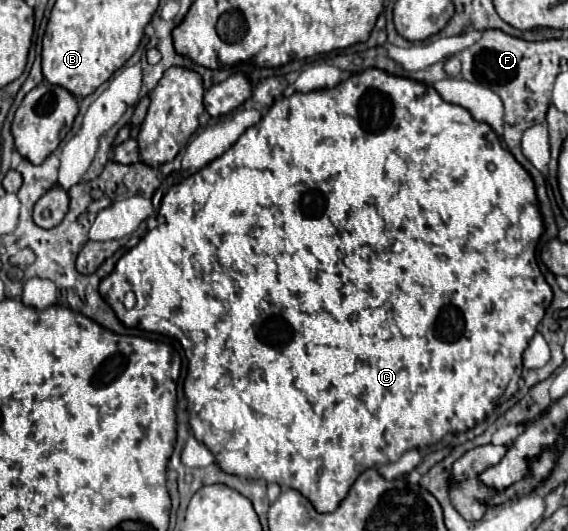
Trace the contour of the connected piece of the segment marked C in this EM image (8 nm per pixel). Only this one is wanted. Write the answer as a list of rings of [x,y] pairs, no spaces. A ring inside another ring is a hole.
[[[370,68],[364,72],[352,74],[348,80],[340,82],[334,88],[312,90],[306,94],[294,92],[288,98],[276,100],[270,106],[270,110],[262,116],[262,120],[258,124],[250,126],[228,152],[224,152],[222,156],[218,156],[216,160],[212,160],[210,164],[206,164],[198,172],[188,174],[184,180],[174,184],[162,198],[162,206],[158,210],[158,226],[152,228],[134,248],[130,248],[116,262],[112,274],[108,274],[100,282],[100,294],[112,306],[112,310],[124,322],[124,326],[142,328],[148,332],[160,332],[160,334],[176,338],[182,344],[184,354],[188,358],[188,376],[184,382],[184,394],[188,398],[190,428],[192,428],[196,440],[206,444],[206,448],[214,454],[216,462],[220,464],[220,468],[224,472],[240,476],[240,478],[252,478],[252,480],[264,478],[266,482],[276,482],[280,486],[294,488],[294,490],[302,492],[314,504],[314,508],[318,512],[334,512],[338,508],[340,500],[344,500],[344,496],[348,494],[348,488],[360,476],[360,472],[374,468],[374,466],[396,462],[406,450],[432,446],[438,440],[442,440],[448,432],[466,432],[466,430],[474,428],[478,422],[482,422],[486,418],[488,412],[492,412],[498,404],[506,402],[518,390],[518,382],[522,376],[522,352],[528,346],[530,338],[536,334],[540,320],[544,318],[544,302],[546,302],[546,308],[552,302],[552,288],[548,286],[544,274],[540,272],[538,260],[536,260],[536,246],[538,246],[538,240],[542,234],[544,234],[544,220],[540,214],[532,176],[502,146],[500,138],[490,128],[490,124],[478,122],[472,118],[472,114],[466,108],[442,100],[442,96],[428,84],[422,84],[418,80],[404,78],[404,76],[392,76],[380,68]],[[488,162],[492,162],[498,168],[488,172],[488,168],[486,168]],[[256,228],[284,228],[284,232],[256,232]],[[128,290],[132,290],[136,294],[136,306],[132,310],[124,308],[124,294]],[[244,444],[248,444],[248,472],[244,472]]]

